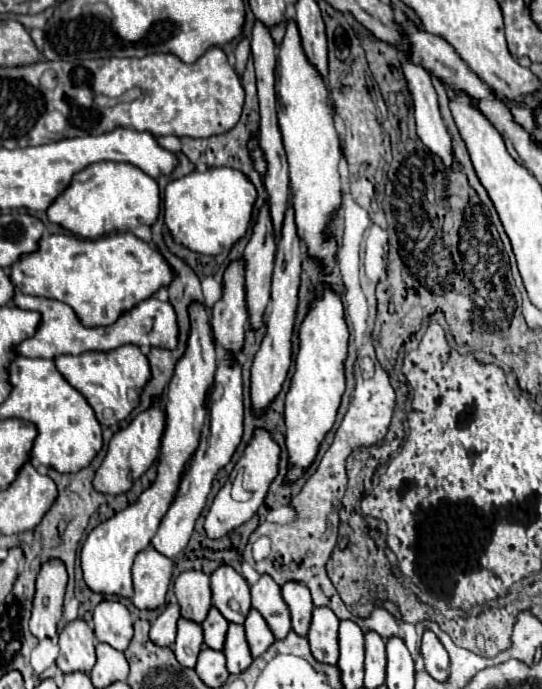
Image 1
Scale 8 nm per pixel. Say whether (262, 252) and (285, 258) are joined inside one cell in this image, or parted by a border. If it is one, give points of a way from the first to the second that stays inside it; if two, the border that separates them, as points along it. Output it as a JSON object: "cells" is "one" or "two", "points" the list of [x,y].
{"cells":"two","points":[[265,327],[265,317],[269,308],[269,303],[271,302],[271,279],[277,250],[277,241]]}

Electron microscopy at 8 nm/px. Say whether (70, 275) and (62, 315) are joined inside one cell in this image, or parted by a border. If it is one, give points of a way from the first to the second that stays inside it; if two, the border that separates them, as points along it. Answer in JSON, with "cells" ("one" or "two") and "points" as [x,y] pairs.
{"cells":"two","points":[[16,291],[65,302],[74,309],[79,321],[87,327],[111,326],[120,319],[122,314],[131,310],[140,302],[147,300]]}

